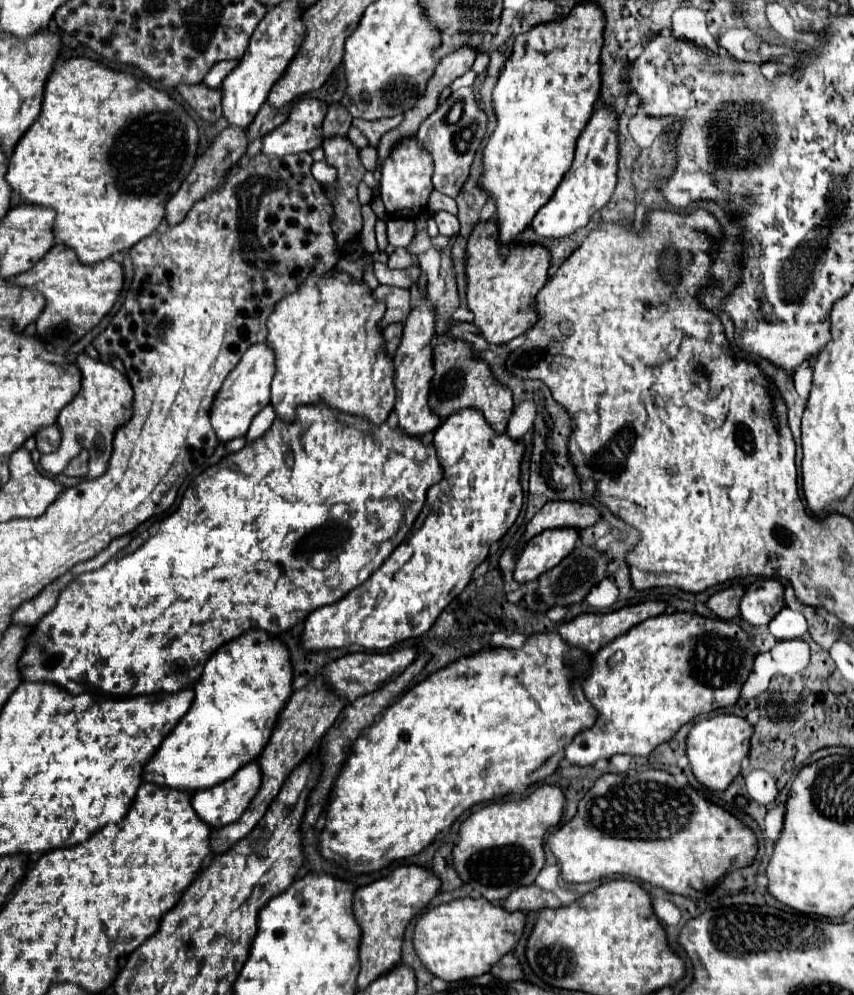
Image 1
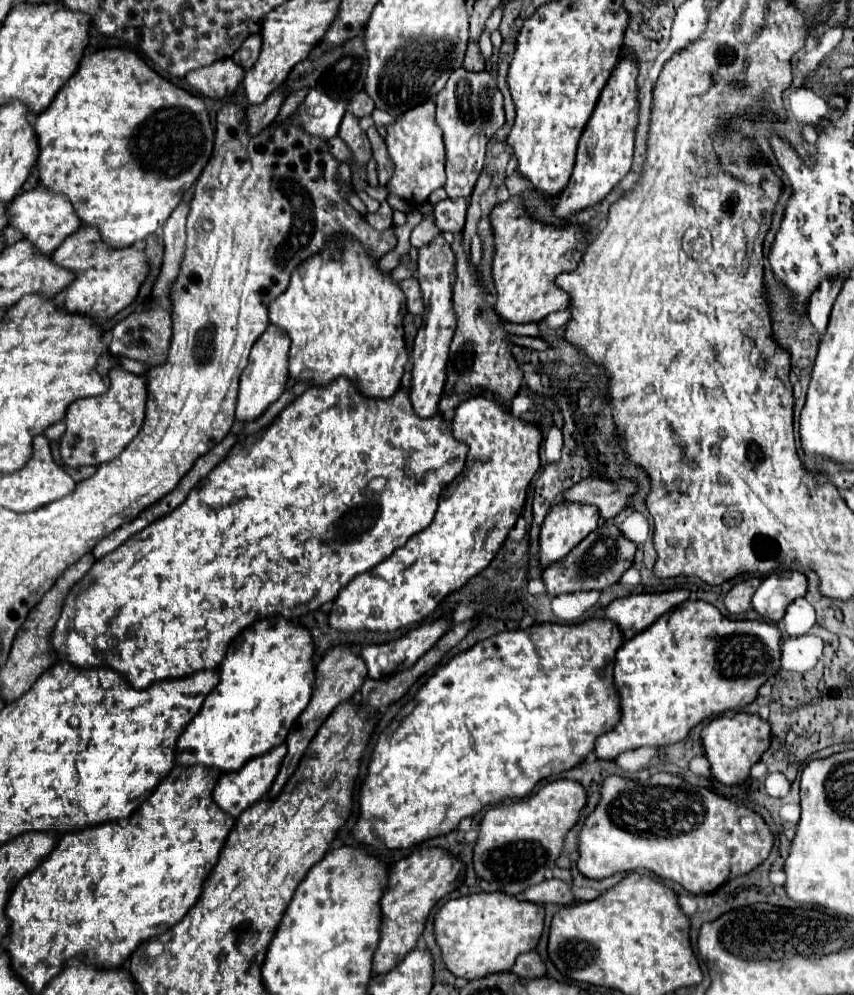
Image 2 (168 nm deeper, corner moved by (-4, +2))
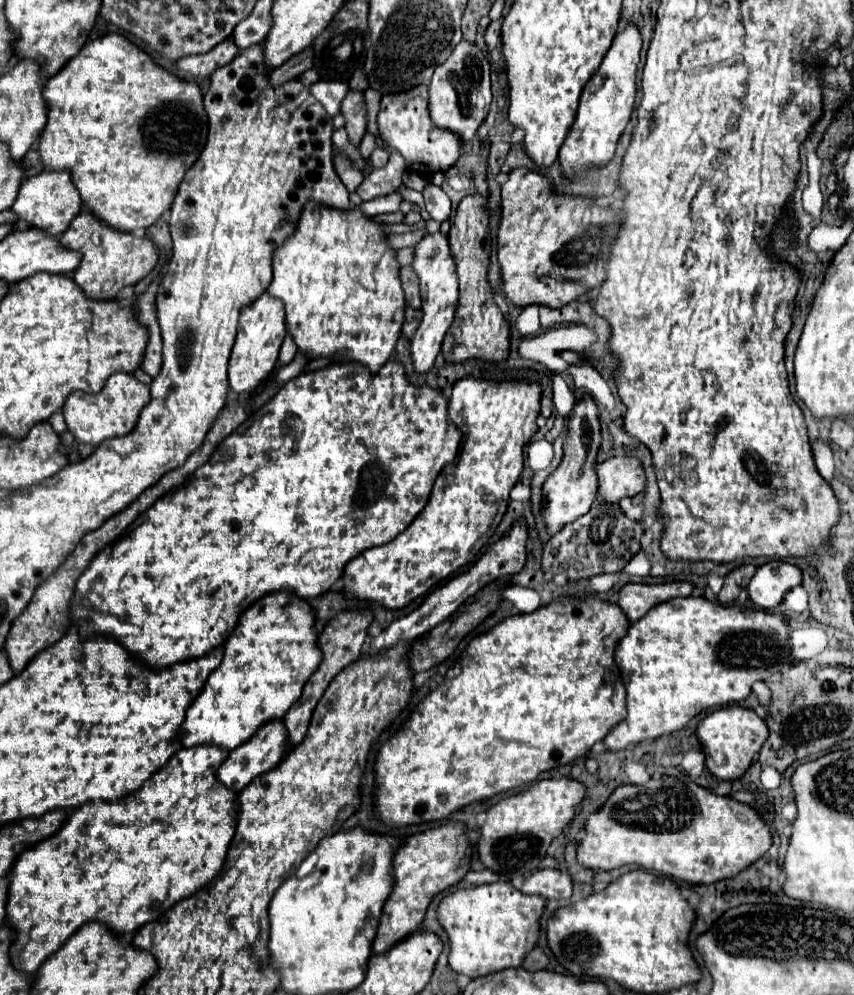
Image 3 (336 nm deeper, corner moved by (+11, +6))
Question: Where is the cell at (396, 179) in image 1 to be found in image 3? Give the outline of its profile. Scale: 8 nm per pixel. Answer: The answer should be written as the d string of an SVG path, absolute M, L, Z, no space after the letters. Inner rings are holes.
M419 84L417 88L409 88L405 92L383 96L377 122L385 142L403 154L409 168L417 168L421 172L429 170L429 174L441 172L441 170L445 172L459 160L463 152L459 134L433 124L429 114L429 88L425 84Z

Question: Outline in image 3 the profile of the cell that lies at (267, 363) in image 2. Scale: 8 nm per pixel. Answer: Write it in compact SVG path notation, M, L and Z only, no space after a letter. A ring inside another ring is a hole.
M263 292L257 300L253 300L253 304L241 310L237 340L229 360L229 384L237 394L253 392L253 388L257 388L257 384L269 376L277 364L279 346L285 334L285 304L281 304L281 300L273 298L269 292Z

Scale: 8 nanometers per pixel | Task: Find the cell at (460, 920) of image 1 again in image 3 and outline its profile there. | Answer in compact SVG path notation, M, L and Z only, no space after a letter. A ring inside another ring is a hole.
M493 882L451 892L437 908L439 922L447 930L451 942L451 968L469 978L489 976L505 968L519 968L527 952L537 946L543 910L545 900L541 896L527 896L513 888L511 882Z

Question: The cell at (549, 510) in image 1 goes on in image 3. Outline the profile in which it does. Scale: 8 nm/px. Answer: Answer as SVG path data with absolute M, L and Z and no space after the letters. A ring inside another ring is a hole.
M617 456L597 464L599 500L619 502L621 498L637 496L645 490L645 470L635 456Z

